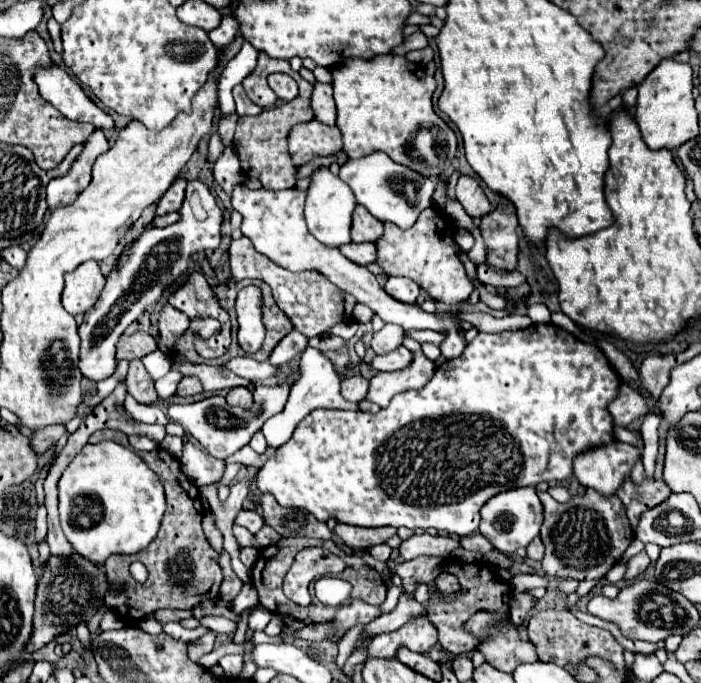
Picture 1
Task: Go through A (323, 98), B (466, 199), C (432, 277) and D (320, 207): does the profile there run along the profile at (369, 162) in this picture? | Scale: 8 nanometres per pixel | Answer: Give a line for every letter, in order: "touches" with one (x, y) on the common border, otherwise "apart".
A: apart
B: apart
C: touches (412, 224)
D: touches (348, 187)

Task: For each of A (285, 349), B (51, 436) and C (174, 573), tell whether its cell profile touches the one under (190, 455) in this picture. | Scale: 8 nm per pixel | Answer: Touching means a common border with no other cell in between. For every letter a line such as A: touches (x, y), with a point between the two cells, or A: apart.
A: apart
B: apart
C: touches (187, 475)

